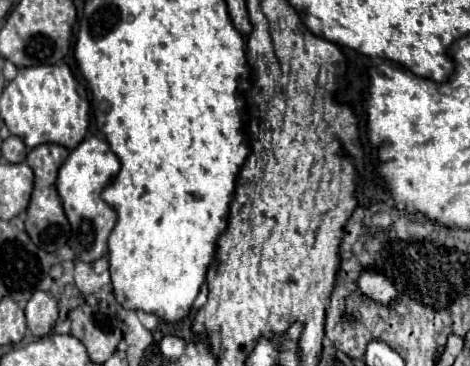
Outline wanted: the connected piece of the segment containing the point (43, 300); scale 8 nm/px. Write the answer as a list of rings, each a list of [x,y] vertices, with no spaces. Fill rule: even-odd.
[[[36,292],[28,304],[26,304],[26,322],[28,330],[36,336],[42,338],[52,332],[54,324],[58,320],[58,306],[56,300],[50,298],[46,292]]]

